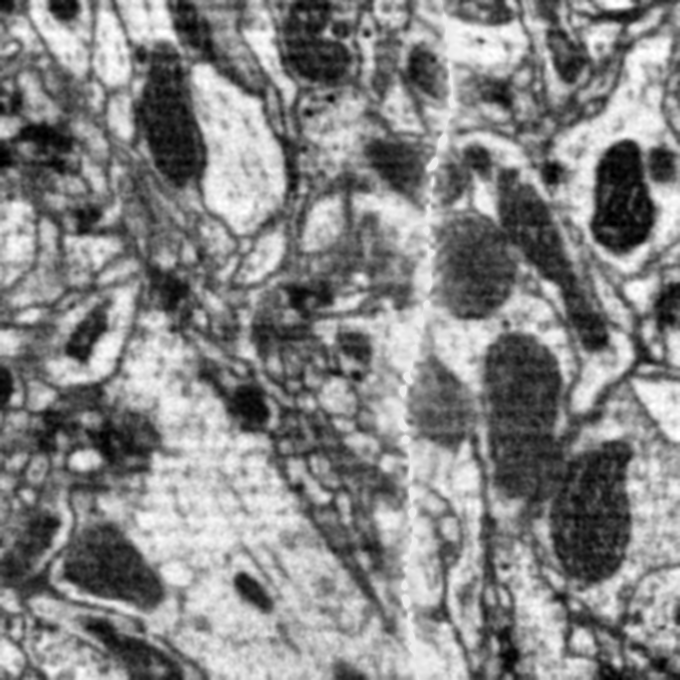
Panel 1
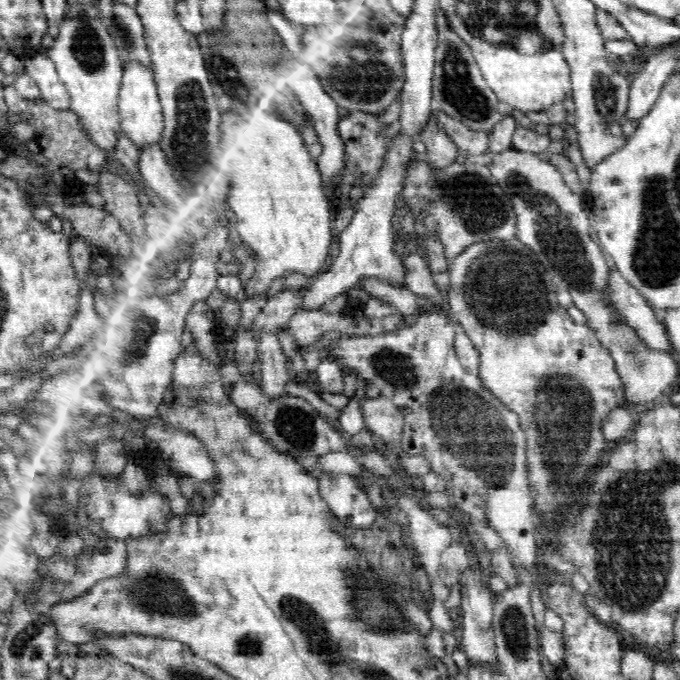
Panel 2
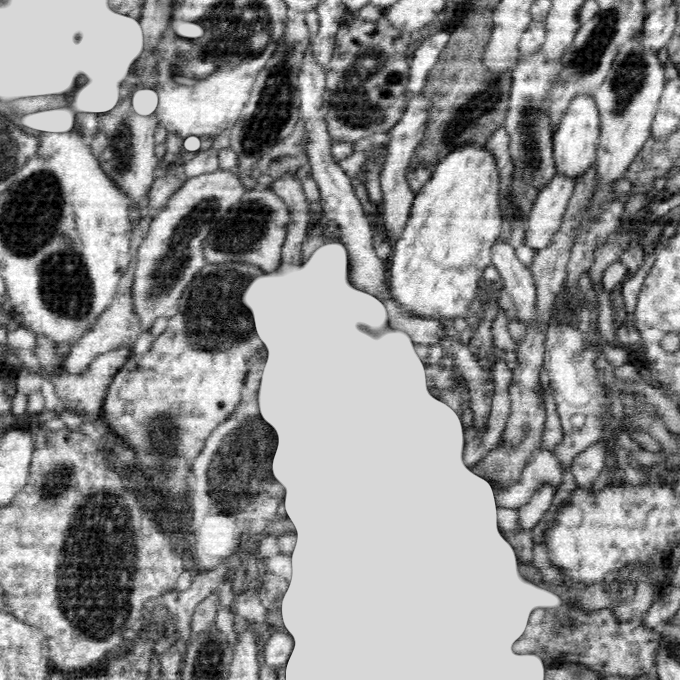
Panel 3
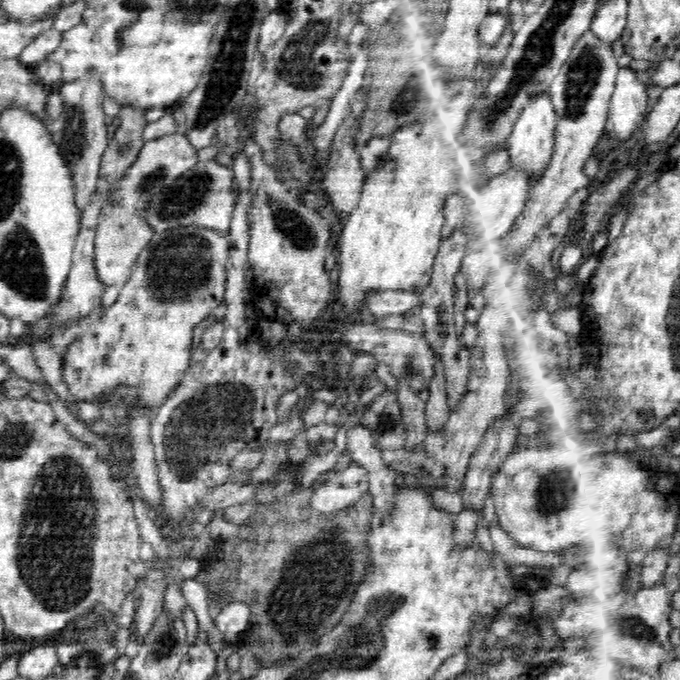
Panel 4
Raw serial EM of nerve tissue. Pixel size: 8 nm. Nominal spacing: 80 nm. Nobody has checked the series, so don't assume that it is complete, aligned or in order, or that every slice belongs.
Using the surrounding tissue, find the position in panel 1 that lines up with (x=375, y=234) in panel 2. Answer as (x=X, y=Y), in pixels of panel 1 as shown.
(x=336, y=212)

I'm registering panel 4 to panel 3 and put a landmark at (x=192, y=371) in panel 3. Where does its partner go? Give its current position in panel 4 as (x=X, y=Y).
(x=147, y=341)

